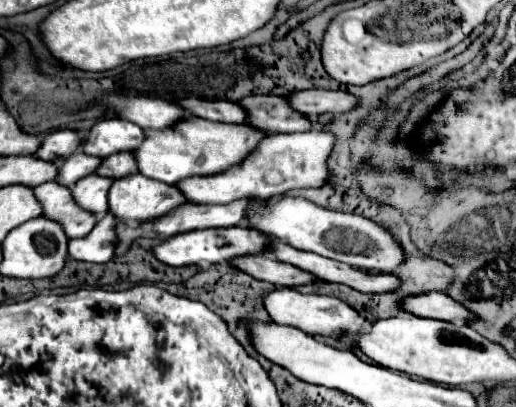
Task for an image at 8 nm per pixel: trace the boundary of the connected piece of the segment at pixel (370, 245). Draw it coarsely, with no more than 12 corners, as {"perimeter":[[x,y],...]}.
{"perimeter":[[305,198],[251,206],[251,228],[361,270],[405,264],[389,228]]}

